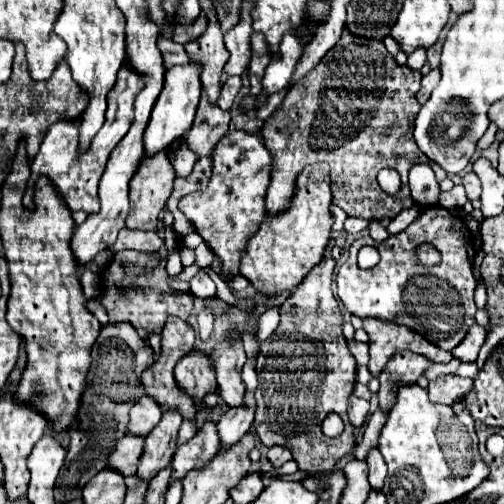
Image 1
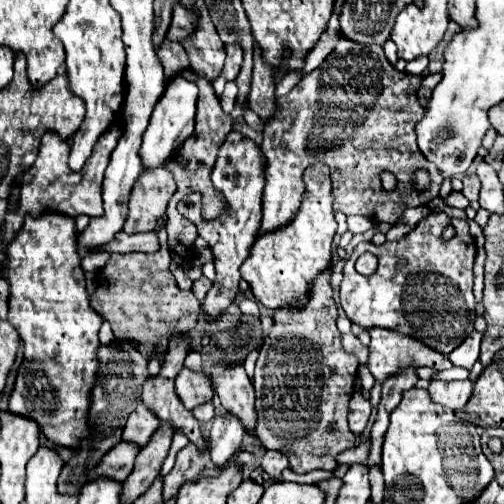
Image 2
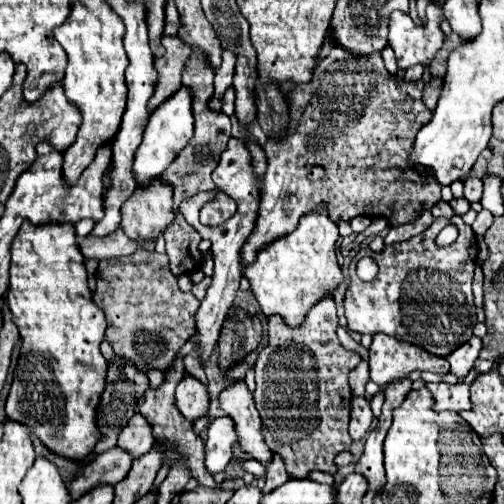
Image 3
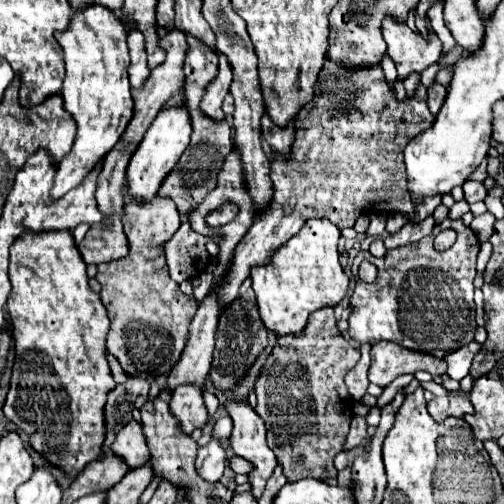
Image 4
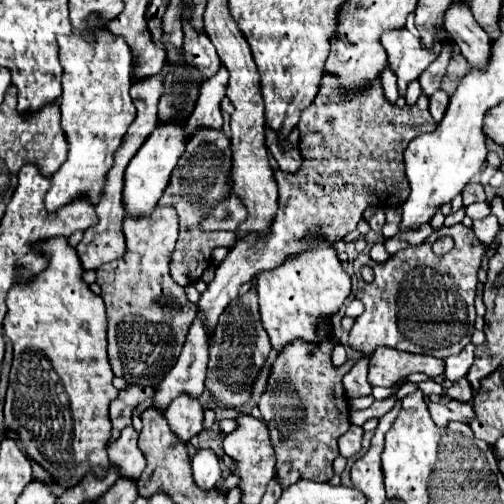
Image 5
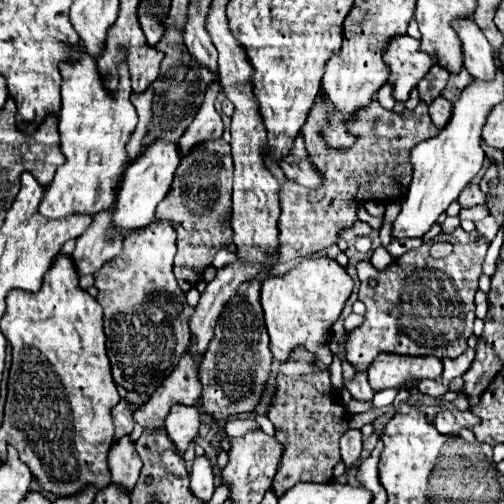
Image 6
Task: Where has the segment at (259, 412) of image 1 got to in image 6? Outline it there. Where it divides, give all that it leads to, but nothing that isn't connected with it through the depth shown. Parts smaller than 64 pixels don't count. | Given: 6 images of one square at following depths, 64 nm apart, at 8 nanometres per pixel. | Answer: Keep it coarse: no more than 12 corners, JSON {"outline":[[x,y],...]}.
{"outline":[[296,348],[268,408],[272,490],[330,482],[348,430],[330,372]]}

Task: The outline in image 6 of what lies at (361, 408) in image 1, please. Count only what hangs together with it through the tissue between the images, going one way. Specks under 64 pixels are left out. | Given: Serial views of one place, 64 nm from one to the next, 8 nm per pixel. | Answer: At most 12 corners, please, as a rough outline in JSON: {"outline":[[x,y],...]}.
{"outline":[[348,430],[340,438],[346,470],[358,464],[362,452],[360,430]]}

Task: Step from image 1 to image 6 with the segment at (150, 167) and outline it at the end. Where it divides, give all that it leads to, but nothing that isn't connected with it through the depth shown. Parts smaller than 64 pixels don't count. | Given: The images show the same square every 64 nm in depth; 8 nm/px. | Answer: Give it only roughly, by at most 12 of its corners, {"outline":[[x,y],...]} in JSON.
{"outline":[[168,222],[94,274],[112,376],[152,396],[190,342]]}

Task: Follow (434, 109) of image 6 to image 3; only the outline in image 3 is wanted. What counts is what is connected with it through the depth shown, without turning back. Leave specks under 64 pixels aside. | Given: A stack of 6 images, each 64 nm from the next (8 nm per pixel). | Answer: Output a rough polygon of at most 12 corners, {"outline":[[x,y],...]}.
{"outline":[[432,78],[424,86],[424,104],[432,110],[440,96],[442,80]]}

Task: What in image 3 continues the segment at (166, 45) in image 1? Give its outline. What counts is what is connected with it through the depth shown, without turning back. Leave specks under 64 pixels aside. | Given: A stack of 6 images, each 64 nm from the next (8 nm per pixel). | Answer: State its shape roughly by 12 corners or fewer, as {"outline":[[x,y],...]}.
{"outline":[[164,36],[166,56],[158,70],[152,112],[182,86],[180,74],[192,48],[178,36]]}

